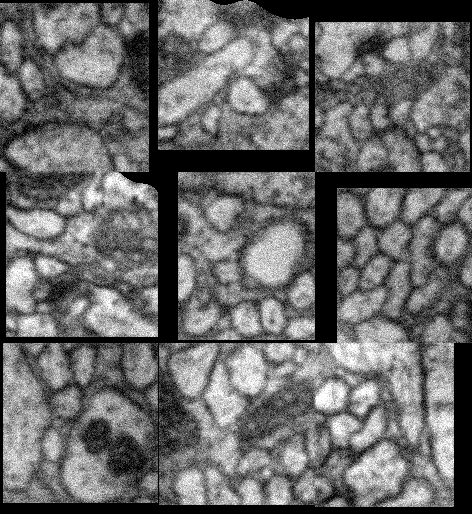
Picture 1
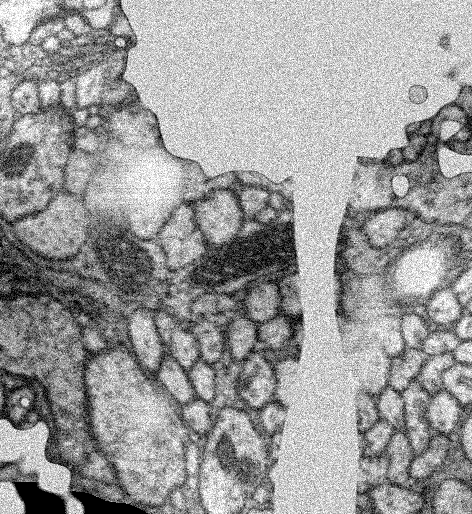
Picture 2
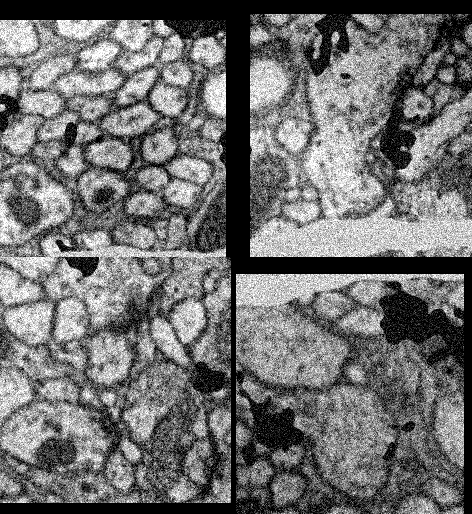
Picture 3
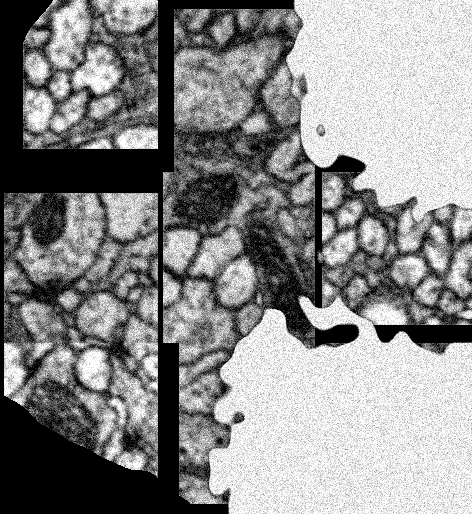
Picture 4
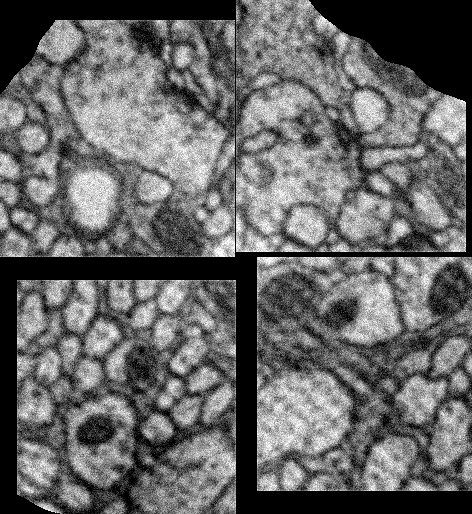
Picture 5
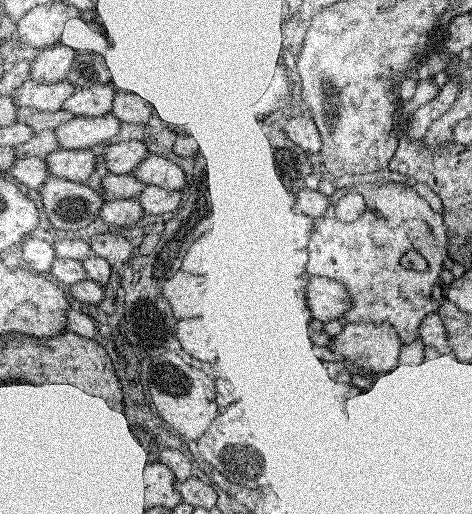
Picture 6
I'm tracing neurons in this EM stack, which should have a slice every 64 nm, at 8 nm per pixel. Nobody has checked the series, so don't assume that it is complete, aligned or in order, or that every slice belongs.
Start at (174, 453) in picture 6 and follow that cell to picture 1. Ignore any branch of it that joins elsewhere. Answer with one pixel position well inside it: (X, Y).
(33, 85)

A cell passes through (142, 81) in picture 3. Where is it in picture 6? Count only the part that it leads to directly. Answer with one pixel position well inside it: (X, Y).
(96, 101)

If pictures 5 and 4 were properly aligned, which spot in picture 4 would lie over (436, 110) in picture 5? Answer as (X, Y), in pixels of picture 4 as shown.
(29, 371)

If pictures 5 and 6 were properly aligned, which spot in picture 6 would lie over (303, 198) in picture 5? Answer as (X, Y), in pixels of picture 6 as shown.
(359, 284)

